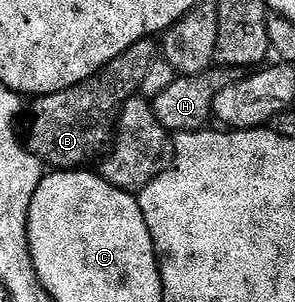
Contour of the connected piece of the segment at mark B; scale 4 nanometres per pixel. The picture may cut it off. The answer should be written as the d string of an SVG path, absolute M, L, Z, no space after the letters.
M142 39L137 41L137 45L125 49L125 53L109 61L109 65L93 73L93 77L69 89L32 98L27 139L25 135L27 150L34 153L48 168L60 171L83 169L91 165L91 162L94 164L112 142L125 101L140 94L145 81L145 69L153 65L156 57L156 40Z

